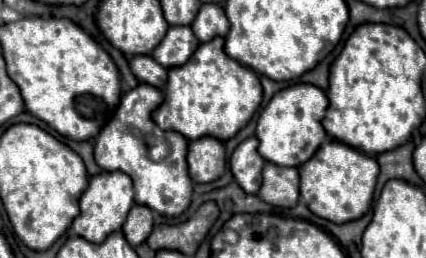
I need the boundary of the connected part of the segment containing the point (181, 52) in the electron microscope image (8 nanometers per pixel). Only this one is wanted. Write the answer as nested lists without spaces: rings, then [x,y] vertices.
[[[168,28],[162,44],[152,52],[152,58],[164,66],[164,68],[174,68],[182,66],[198,48],[198,38],[194,36],[192,28]]]

